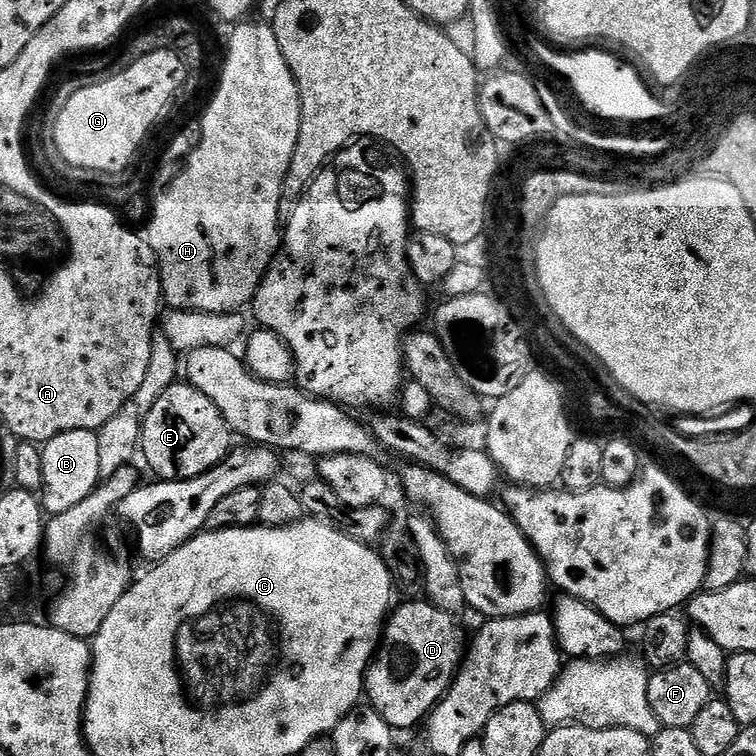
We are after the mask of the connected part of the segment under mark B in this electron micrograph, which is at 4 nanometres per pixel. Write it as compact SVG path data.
M66 430L66 434L58 434L44 443L40 453L42 454L42 486L38 499L40 507L44 509L49 517L66 514L66 510L74 510L74 506L78 506L78 502L86 502L86 498L90 498L90 494L100 485L102 477L96 432Z

